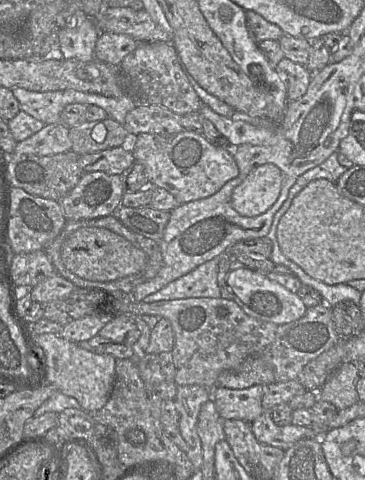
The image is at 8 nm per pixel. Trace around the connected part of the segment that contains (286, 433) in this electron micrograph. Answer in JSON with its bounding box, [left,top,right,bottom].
[251,410,317,451]

